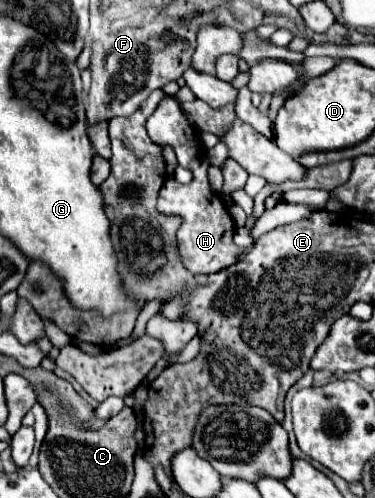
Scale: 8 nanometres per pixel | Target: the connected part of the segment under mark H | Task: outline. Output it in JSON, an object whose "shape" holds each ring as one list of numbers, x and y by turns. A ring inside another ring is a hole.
{"shape":[[205,156,195,160,191,164,193,182,191,184,179,184,177,180,167,180,161,188,157,208,163,214,175,214,183,222,177,230,177,244,179,254,183,258,183,266,191,274,211,274,219,272,239,260,241,248,233,244,233,220,227,212,227,206,219,194,215,194,205,178,205,172,209,168,209,162]]}

